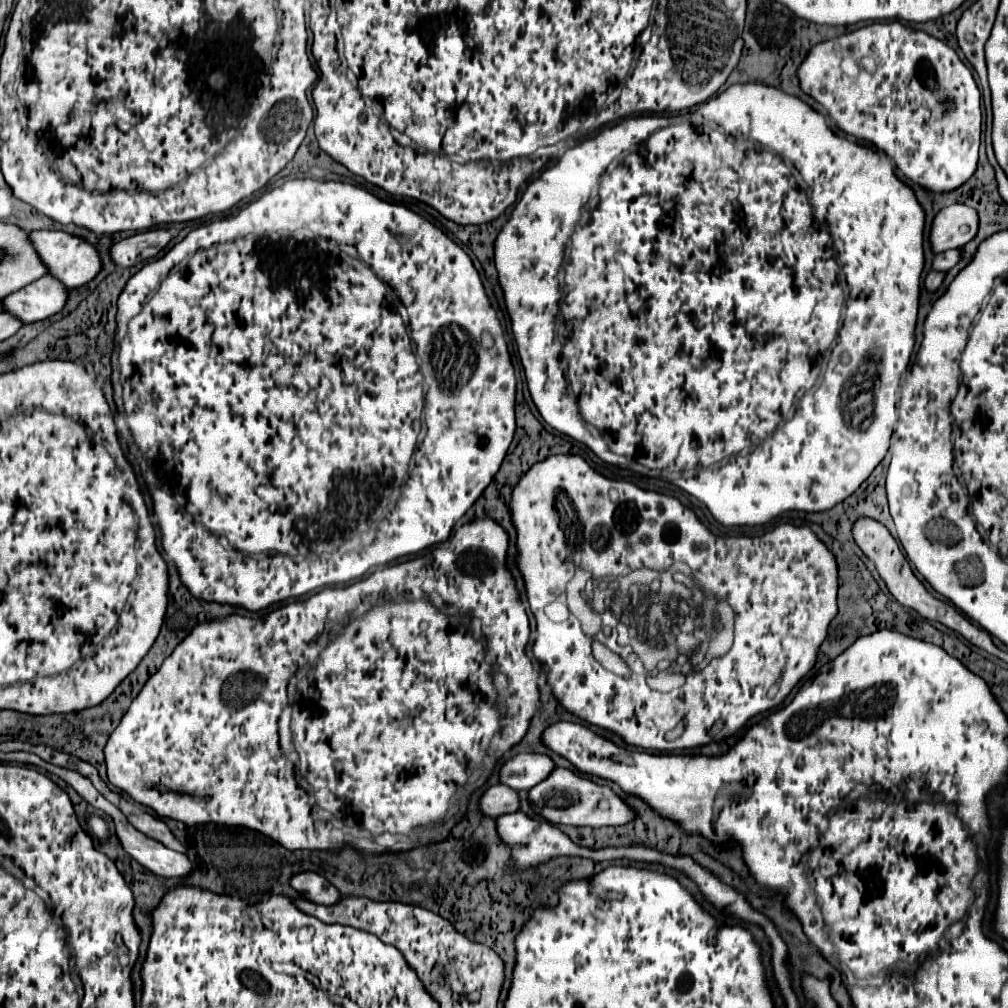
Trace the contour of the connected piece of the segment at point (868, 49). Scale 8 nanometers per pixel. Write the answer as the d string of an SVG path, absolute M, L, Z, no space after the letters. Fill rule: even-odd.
M900 21L872 23L814 45L800 63L796 77L800 81L800 89L828 111L832 123L842 133L886 153L908 181L924 187L926 191L954 191L976 173L982 134L982 95L972 71L960 61L958 53L940 39L924 31L910 29ZM844 57L852 57L858 63L864 57L870 57L876 63L876 71L870 73L860 67L858 77L848 77L840 69L840 61Z

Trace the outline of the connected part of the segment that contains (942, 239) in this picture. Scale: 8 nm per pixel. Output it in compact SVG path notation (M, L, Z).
M966 205L944 207L932 221L930 227L930 247L934 253L948 249L958 249L966 245L978 229L978 217L974 209Z

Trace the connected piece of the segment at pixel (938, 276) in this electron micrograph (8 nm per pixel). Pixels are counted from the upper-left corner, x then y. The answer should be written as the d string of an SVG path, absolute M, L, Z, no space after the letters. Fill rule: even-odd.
M930 271L924 279L924 287L926 291L936 291L940 285L942 285L942 279L944 279L944 273L940 271Z

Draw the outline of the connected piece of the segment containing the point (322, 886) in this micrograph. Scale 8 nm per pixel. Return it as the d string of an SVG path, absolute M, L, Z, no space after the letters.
M298 873L298 875L292 875L290 879L290 885L308 901L314 901L314 903L322 903L322 905L332 905L340 899L340 893L334 885L330 885L322 875L318 873Z

